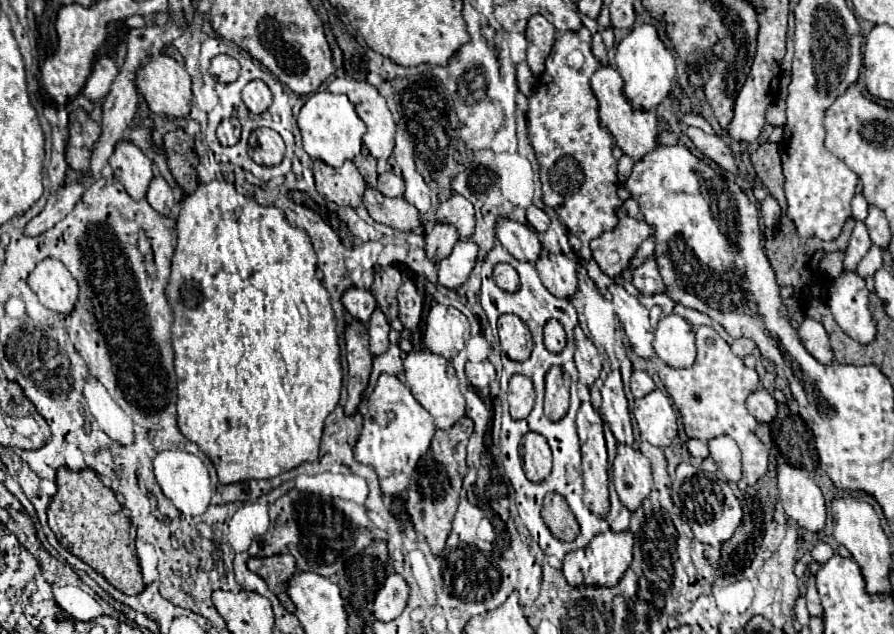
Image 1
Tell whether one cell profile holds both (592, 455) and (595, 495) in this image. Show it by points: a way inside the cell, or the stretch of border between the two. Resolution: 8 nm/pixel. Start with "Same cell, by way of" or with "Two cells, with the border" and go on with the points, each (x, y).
Same cell, by way of (595, 478)

